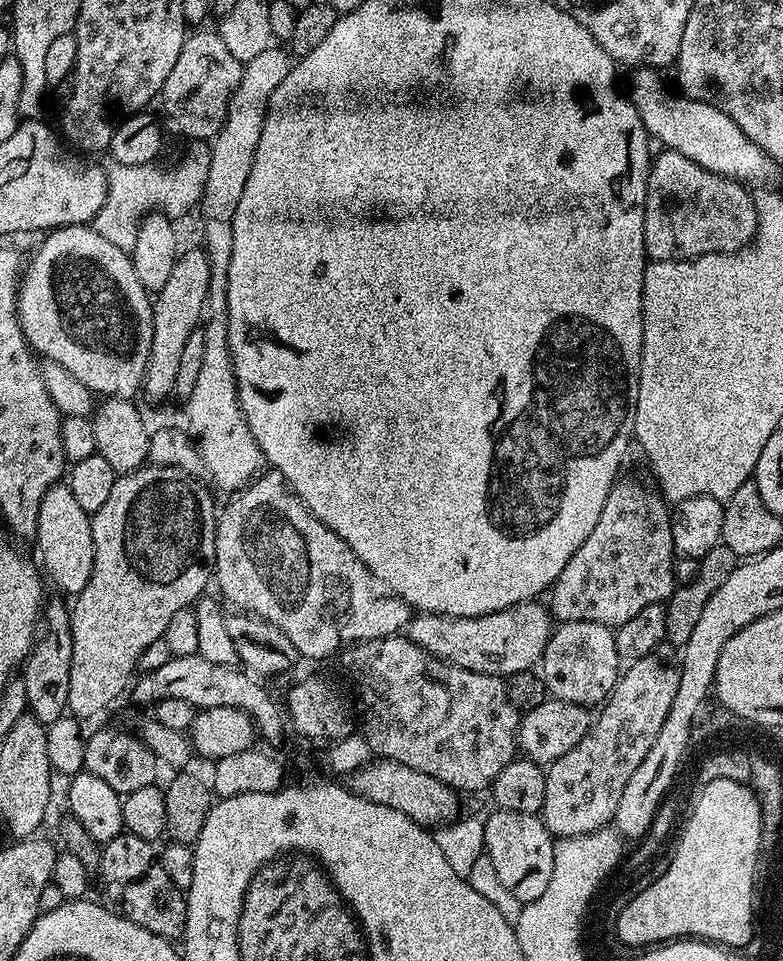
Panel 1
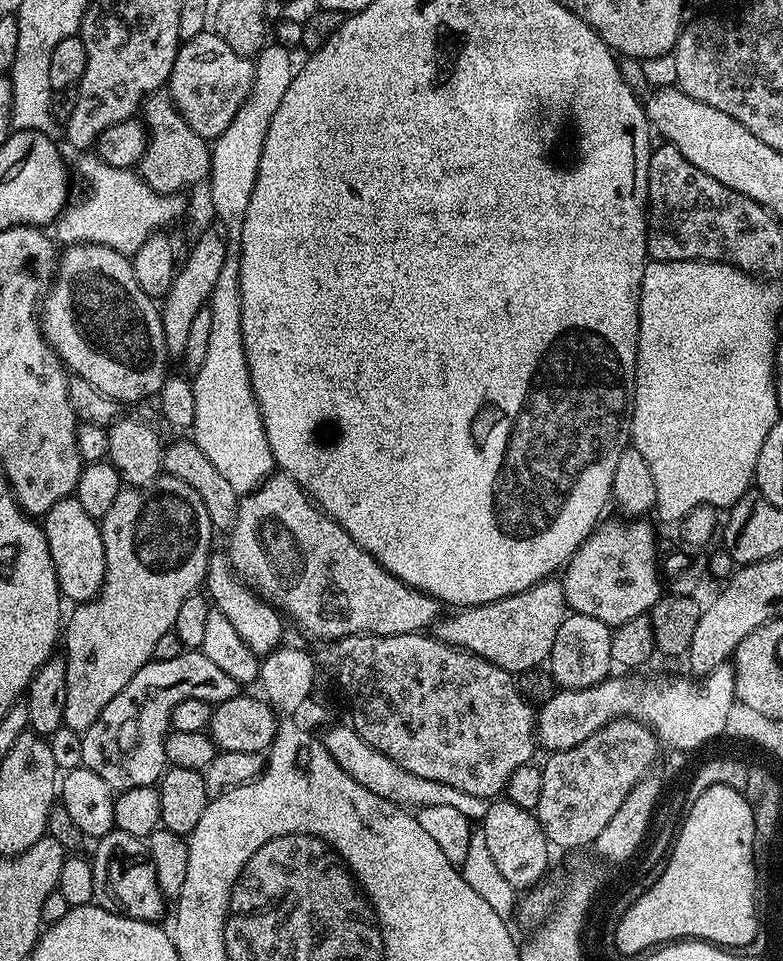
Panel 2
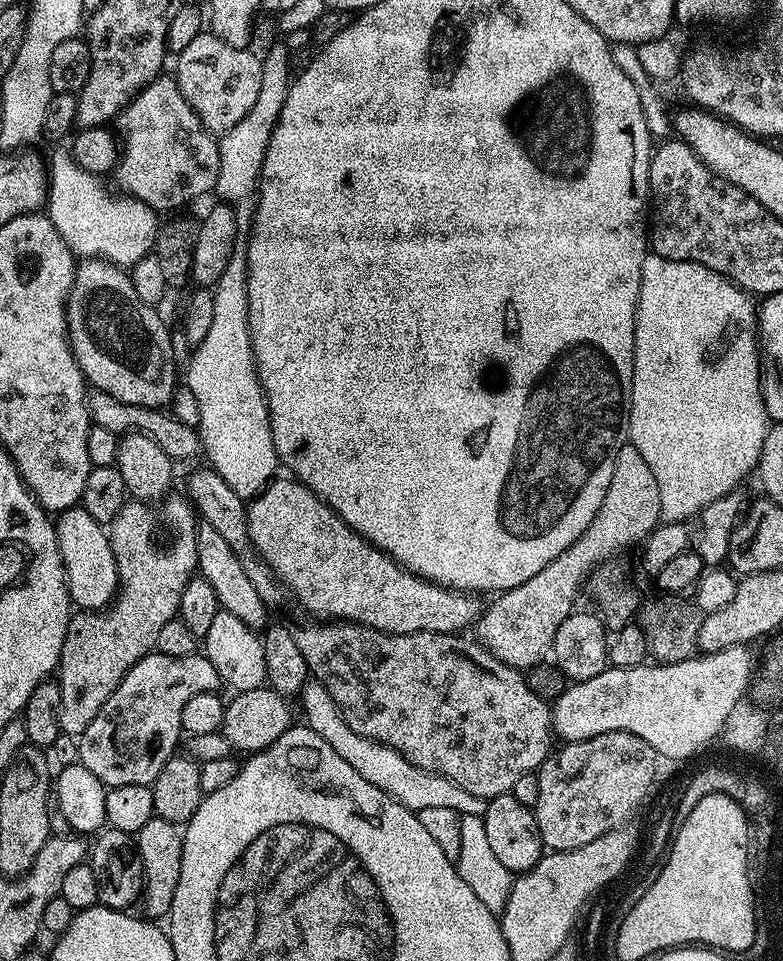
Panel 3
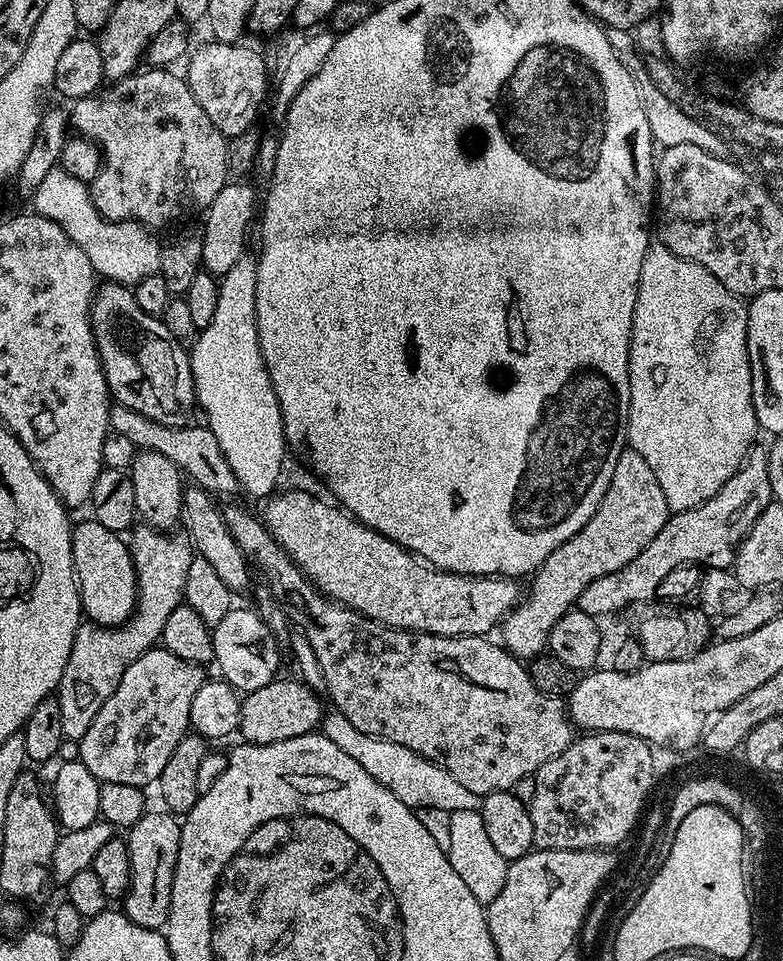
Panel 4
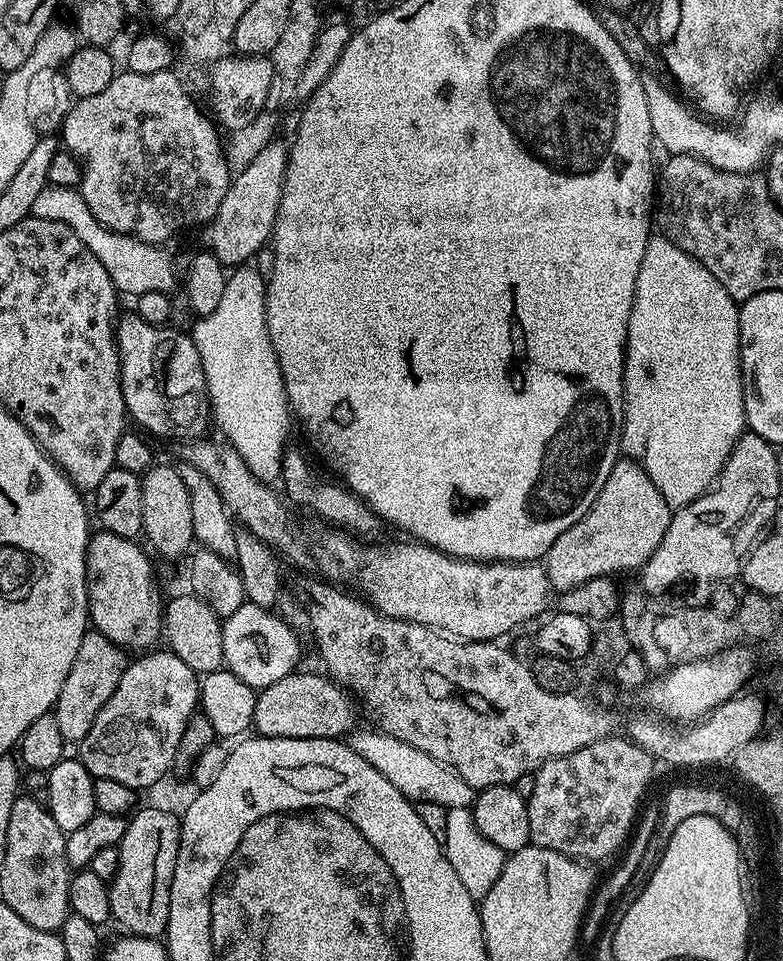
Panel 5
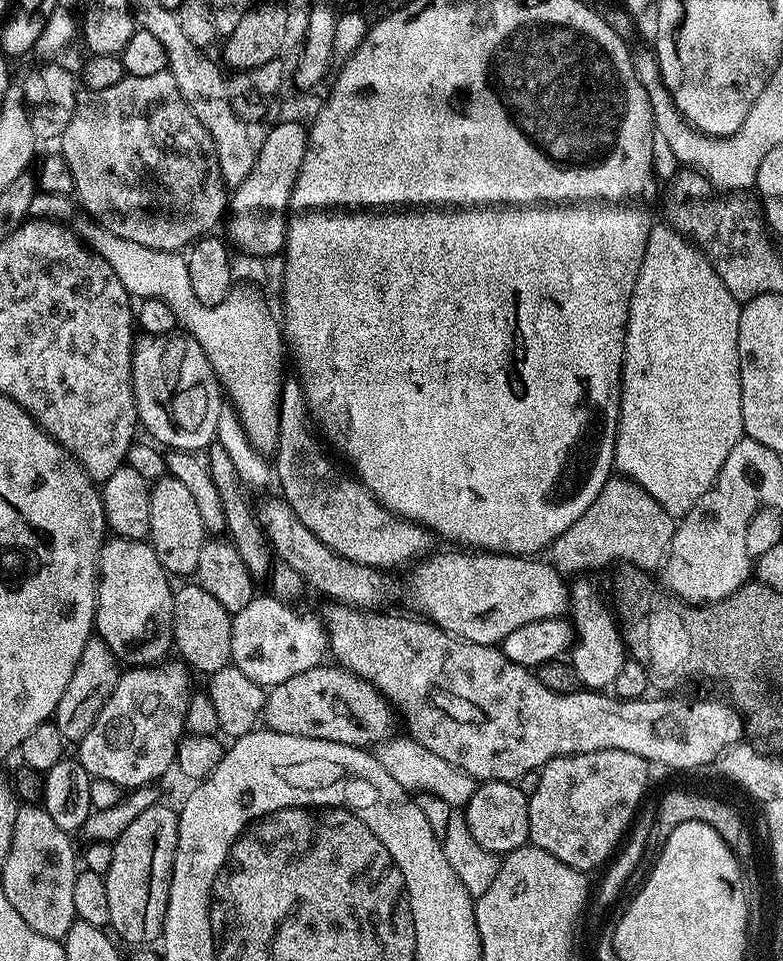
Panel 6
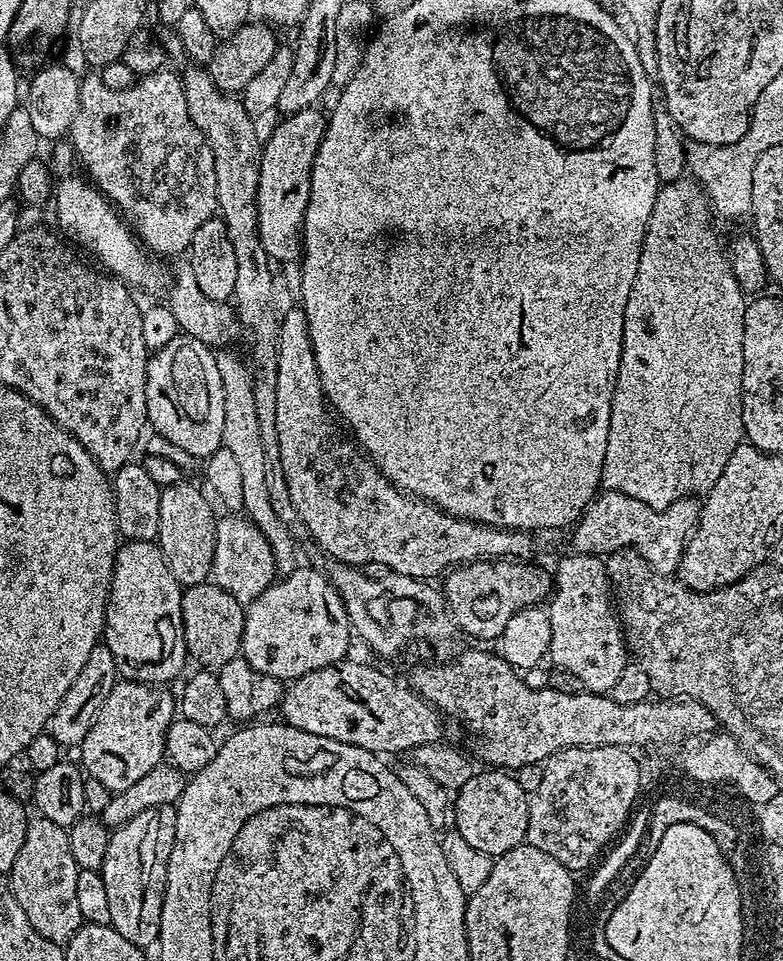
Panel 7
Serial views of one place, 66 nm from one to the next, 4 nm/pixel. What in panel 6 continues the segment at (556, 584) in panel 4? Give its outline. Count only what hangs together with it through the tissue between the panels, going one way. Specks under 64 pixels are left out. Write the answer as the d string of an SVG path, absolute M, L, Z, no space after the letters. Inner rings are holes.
M609 478L598 498L590 502L586 514L582 514L582 518L578 518L570 530L552 543L550 560L561 574L582 574L586 568L607 569L617 562L633 564L645 570L659 569L668 559L676 527L677 521L672 515L662 510L662 506L633 480Z

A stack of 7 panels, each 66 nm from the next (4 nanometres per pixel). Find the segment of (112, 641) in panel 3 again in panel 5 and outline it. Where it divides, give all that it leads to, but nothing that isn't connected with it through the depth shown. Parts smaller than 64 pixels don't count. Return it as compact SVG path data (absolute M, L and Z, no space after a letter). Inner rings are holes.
M89 630L82 638L82 646L78 646L78 655L74 657L74 666L70 666L70 674L66 674L66 683L62 686L62 694L58 694L58 702L54 714L58 718L58 726L62 730L62 738L82 742L86 734L90 734L90 726L94 718L106 706L110 694L118 686L124 669L130 660L125 649L110 642L95 630Z

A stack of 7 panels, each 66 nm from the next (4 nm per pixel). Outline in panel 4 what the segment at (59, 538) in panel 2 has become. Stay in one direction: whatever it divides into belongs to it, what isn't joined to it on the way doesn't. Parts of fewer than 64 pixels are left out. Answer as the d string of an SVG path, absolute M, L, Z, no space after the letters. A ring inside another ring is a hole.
M95 518L77 523L72 530L72 557L80 587L80 607L91 623L104 628L124 624L136 609L136 571L132 550L117 533L106 530Z

